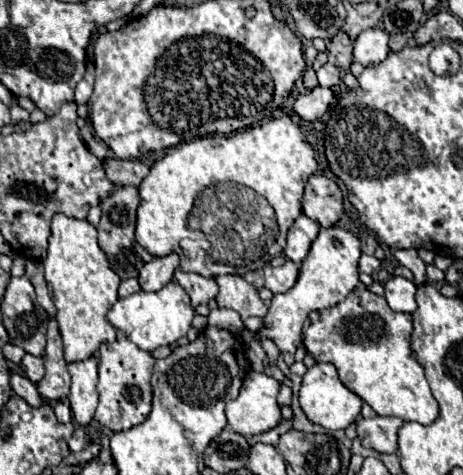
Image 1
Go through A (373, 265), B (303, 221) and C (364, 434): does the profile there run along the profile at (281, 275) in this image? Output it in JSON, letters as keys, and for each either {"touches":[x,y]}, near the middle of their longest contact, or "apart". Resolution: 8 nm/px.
{"A":"apart","B":{"touches":[293,261]},"C":"apart"}

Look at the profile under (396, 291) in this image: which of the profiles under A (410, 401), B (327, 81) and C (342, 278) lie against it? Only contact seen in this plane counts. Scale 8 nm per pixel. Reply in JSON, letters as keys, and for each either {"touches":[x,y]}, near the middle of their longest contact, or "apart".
{"A":{"touches":[392,309]},"B":"apart","C":"apart"}

